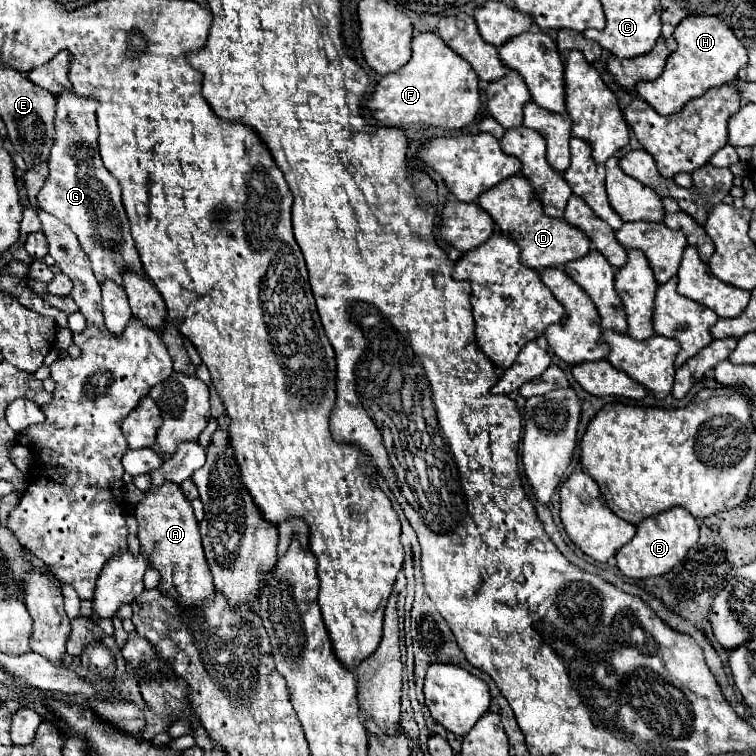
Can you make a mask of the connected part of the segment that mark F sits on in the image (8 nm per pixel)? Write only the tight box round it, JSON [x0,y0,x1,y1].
[368,32,478,130]

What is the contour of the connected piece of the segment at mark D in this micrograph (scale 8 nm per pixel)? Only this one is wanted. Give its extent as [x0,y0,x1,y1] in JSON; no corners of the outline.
[478,174,590,268]

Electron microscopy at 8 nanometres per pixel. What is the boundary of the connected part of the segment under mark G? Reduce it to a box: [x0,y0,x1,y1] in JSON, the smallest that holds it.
[38,90,144,286]

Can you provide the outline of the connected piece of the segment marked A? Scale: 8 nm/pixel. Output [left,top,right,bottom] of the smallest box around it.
[134,480,214,608]

